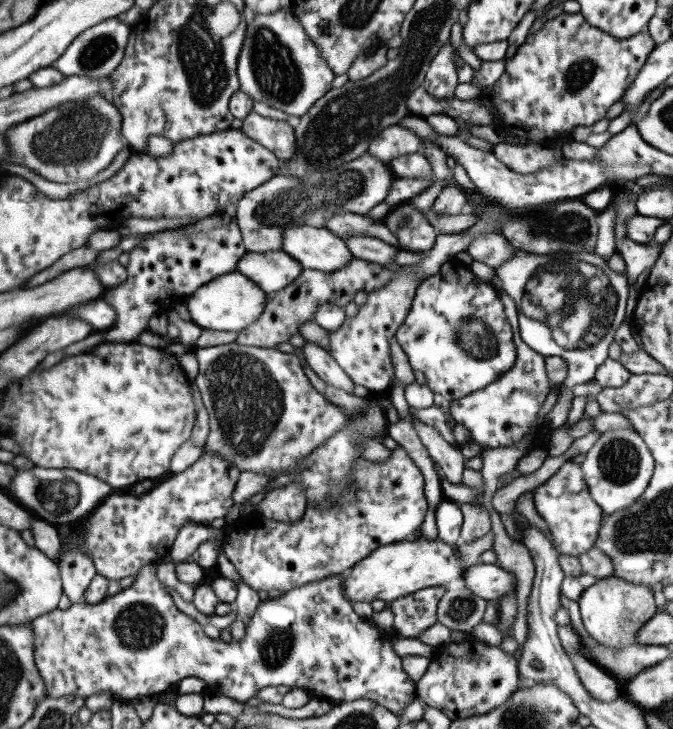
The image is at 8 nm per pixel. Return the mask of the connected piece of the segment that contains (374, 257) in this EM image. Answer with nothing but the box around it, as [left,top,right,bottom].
[341,235,398,266]

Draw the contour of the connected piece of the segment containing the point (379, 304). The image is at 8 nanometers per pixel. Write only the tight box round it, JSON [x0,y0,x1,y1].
[326,218,497,394]

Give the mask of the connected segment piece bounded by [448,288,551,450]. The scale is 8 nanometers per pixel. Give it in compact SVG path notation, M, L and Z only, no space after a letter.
M498 289L504 308L504 315L512 330L512 344L516 358L511 368L484 388L471 392L459 400L449 402L449 414L455 424L462 424L469 431L469 440L485 449L511 446L519 441L535 421L539 408L551 390L544 370L544 357L527 347L518 334L517 315L519 308L515 301Z

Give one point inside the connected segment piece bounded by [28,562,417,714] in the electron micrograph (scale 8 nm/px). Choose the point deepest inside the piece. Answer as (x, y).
(135, 642)

